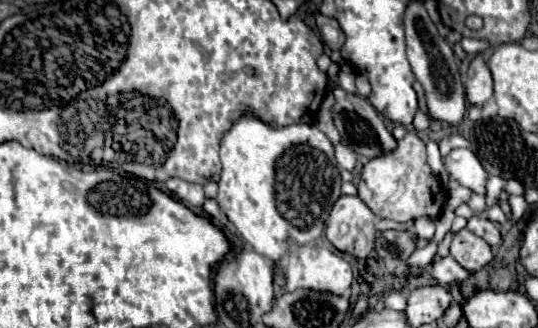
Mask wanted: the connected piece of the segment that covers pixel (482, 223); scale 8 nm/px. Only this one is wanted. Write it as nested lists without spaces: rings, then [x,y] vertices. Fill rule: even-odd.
[[[473,214],[473,216],[467,220],[467,228],[469,228],[473,234],[481,236],[481,238],[491,246],[491,248],[501,246],[501,234],[499,234],[497,226],[495,226],[491,220]]]

